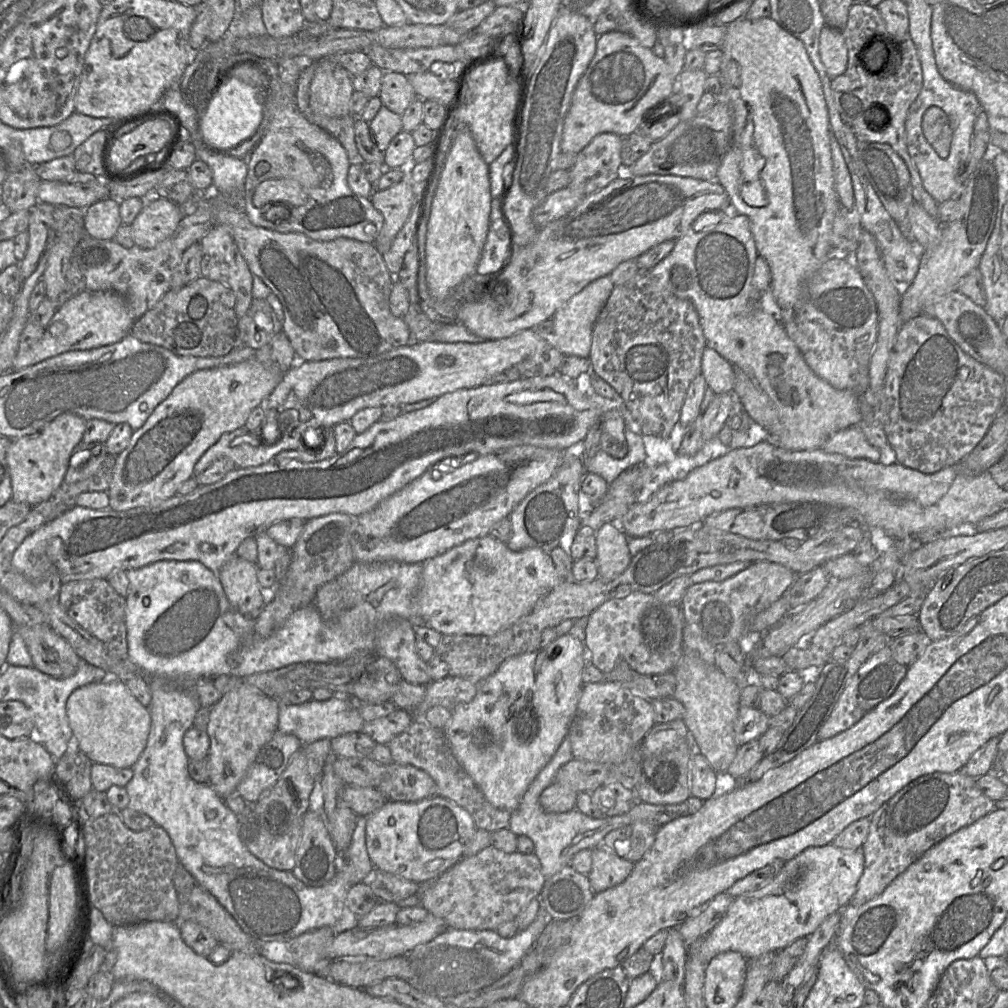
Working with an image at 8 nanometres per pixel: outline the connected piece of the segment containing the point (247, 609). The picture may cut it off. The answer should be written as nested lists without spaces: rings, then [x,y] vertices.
[[[234,554],[221,568],[219,579],[234,609],[254,617],[270,599],[258,580],[259,567]]]

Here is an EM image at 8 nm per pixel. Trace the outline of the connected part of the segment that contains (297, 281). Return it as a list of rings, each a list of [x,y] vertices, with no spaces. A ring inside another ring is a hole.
[[[215,200],[213,202],[212,218],[214,219],[215,225],[222,225],[228,228],[251,273],[258,276],[280,300],[284,310],[283,331],[287,335],[296,353],[297,361],[318,362],[334,358],[373,357],[408,344],[410,330],[405,323],[404,317],[396,317],[390,311],[389,300],[393,283],[396,281],[396,279],[394,279],[395,276],[387,270],[383,257],[375,248],[374,244],[345,237],[331,241],[317,241],[299,232],[280,233],[257,227],[250,222],[241,207],[226,203],[225,200]]]

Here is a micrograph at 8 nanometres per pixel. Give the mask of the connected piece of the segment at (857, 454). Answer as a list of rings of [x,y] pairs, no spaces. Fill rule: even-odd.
[[[858,425],[834,433],[821,448],[827,453],[837,453],[853,459],[879,462],[880,458],[880,450],[869,444]]]

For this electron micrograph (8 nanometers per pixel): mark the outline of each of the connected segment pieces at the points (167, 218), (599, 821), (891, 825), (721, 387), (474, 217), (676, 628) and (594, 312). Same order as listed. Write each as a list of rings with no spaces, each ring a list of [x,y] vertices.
[[[150,197],[132,222],[132,238],[136,246],[151,249],[171,236],[184,216],[182,208],[176,203]]]
[[[568,735],[563,739],[551,760],[542,768],[538,775],[528,786],[522,796],[518,807],[511,812],[508,828],[516,836],[525,835],[534,843],[534,854],[541,863],[545,879],[552,877],[563,867],[568,866],[572,857],[582,849],[593,849],[602,846],[607,833],[634,822],[652,823],[662,826],[678,817],[689,815],[689,803],[655,805],[641,801],[635,802],[629,811],[617,816],[604,816],[592,818],[584,815],[577,809],[565,813],[547,813],[539,804],[542,791],[554,782],[557,771],[561,766],[573,759],[571,744]]]
[[[960,770],[953,773],[934,772],[922,775],[904,786],[870,816],[868,835],[861,846],[864,870],[849,902],[850,907],[860,907],[880,895],[898,875],[935,844],[994,810],[995,803],[981,792],[975,779]]]
[[[706,346],[701,359],[701,373],[715,394],[733,391],[735,366],[715,349]]]
[[[461,129],[433,196],[426,231],[426,282],[435,300],[446,298],[466,277],[476,272],[488,233],[491,200],[489,165],[480,155],[470,132]]]
[[[639,591],[610,598],[587,617],[587,659],[604,674],[612,671],[619,659],[625,660],[633,670],[641,674],[670,672],[684,652],[683,627],[680,604],[663,603],[654,594]]]
[[[609,275],[600,277],[585,286],[559,308],[551,317],[554,325],[552,346],[565,356],[573,355],[588,358],[591,349],[593,326],[610,297],[613,287],[614,284]]]

